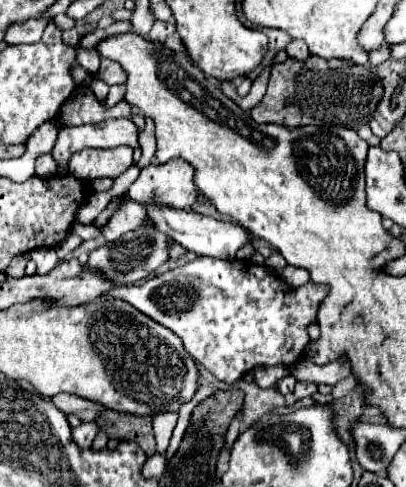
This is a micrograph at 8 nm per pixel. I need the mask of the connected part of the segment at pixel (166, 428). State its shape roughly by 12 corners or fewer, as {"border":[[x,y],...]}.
{"border":[[178,412],[154,418],[156,452],[168,450]]}

